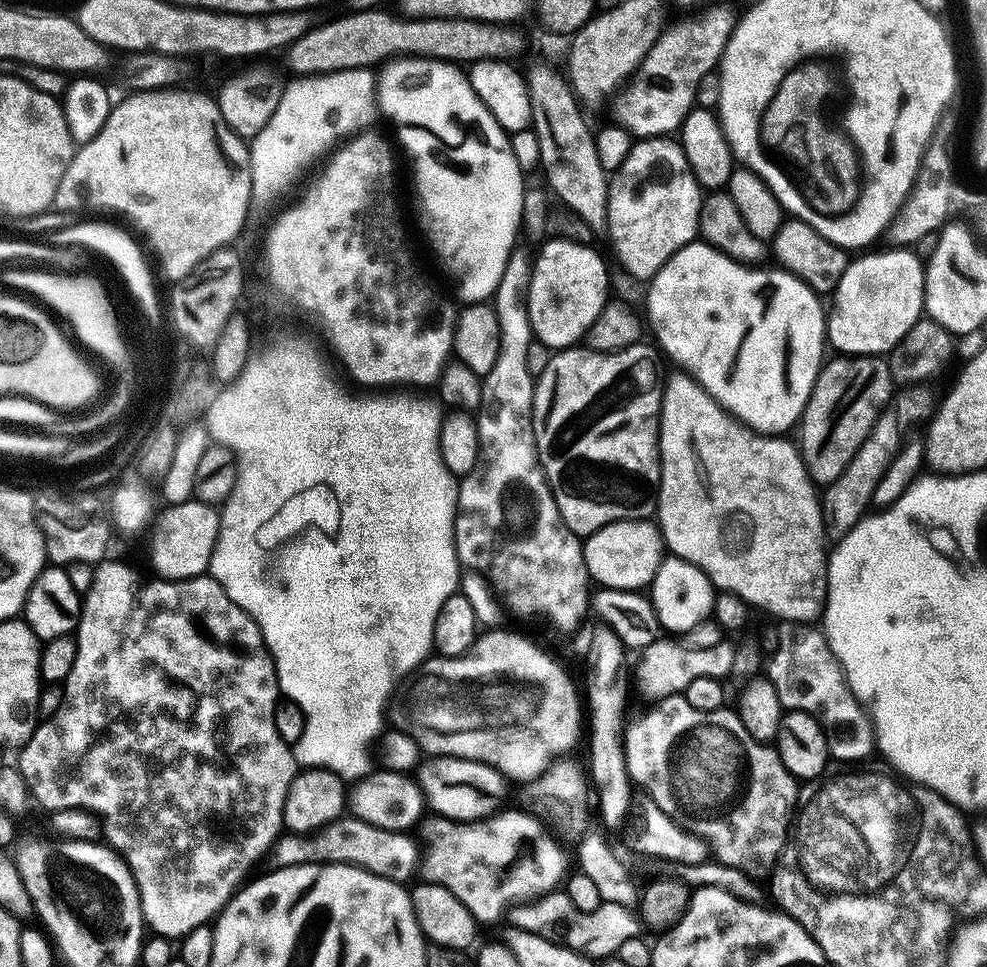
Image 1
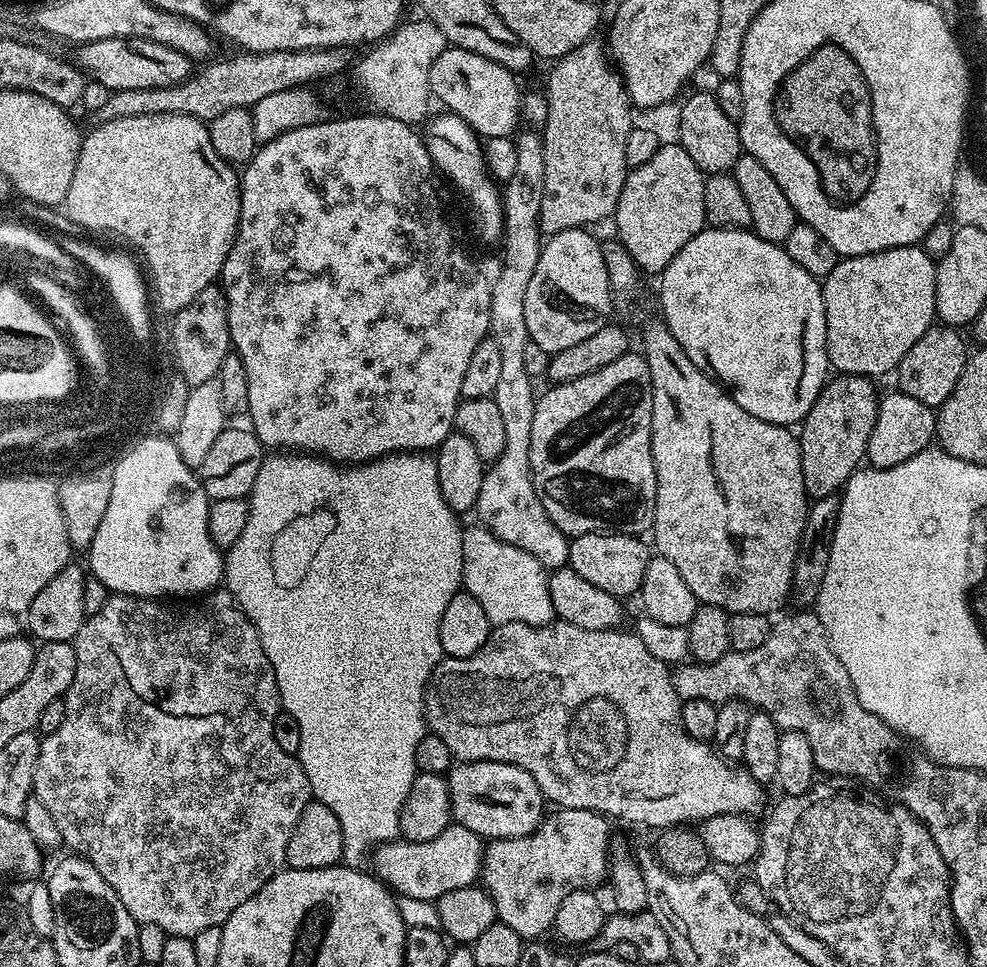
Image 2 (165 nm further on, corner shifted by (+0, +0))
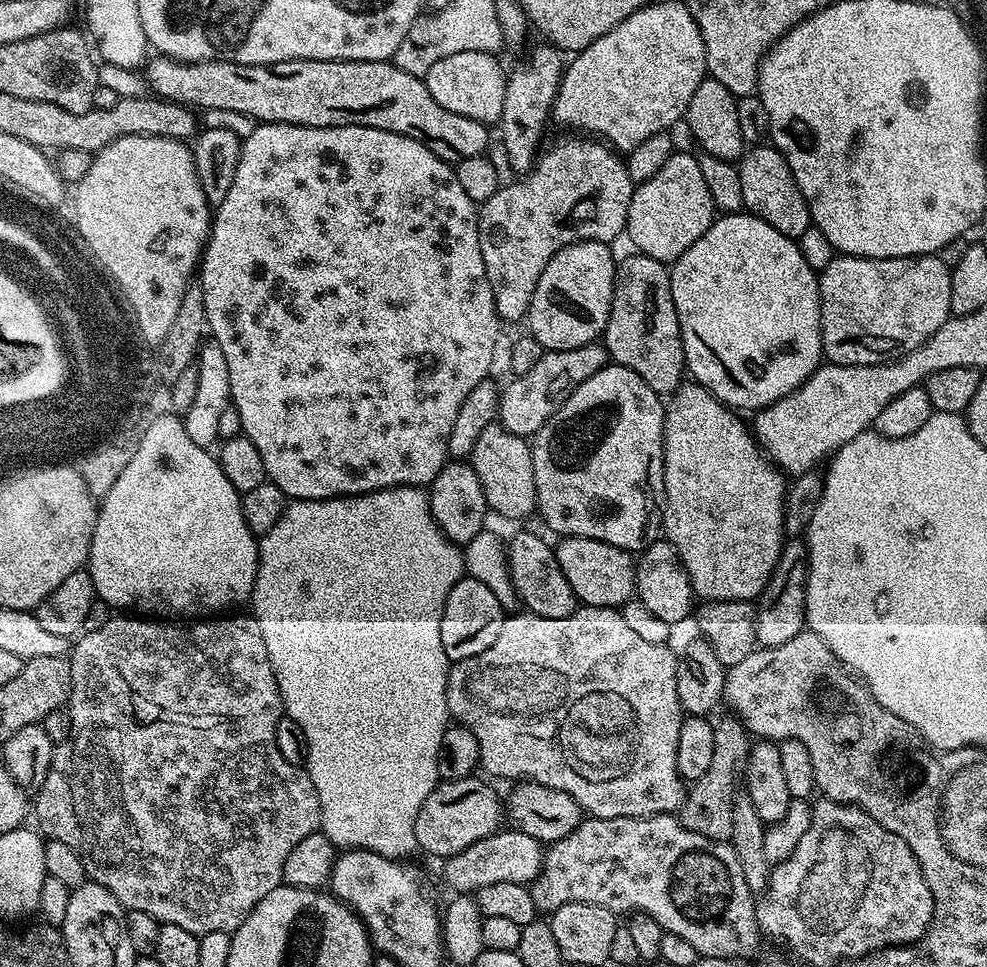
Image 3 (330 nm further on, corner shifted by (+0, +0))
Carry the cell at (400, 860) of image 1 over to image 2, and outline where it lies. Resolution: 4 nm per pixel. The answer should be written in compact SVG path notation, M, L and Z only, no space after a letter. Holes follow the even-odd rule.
M458 823L448 824L446 830L438 838L430 842L409 842L403 838L397 838L379 844L374 850L374 864L376 860L375 875L383 880L395 893L400 896L409 896L419 900L437 901L442 894L452 890L471 887L483 873L483 839Z

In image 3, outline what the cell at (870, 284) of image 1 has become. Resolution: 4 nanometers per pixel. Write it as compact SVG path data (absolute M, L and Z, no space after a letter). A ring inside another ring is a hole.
M837 255L819 273L820 337L823 355L833 364L887 364L910 354L938 330L952 315L950 282L952 274L939 255L899 256L875 260L865 256Z

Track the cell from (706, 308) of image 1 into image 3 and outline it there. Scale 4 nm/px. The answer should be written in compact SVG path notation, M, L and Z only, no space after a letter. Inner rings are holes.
M751 214L721 215L712 221L706 234L702 234L702 238L698 238L698 242L694 242L694 246L690 246L690 250L686 250L686 254L682 254L674 261L670 271L670 293L673 294L674 308L680 323L684 363L687 371L690 376L692 372L691 379L695 383L701 384L707 392L717 396L723 404L728 405L733 410L741 410L740 408L759 410L786 398L791 392L802 387L816 373L817 368L822 363L824 350L820 337L820 282L818 273L808 265L806 258L802 258L799 243L786 234L778 234L778 230L774 230L774 226L770 226L770 222L762 222L762 218Z

